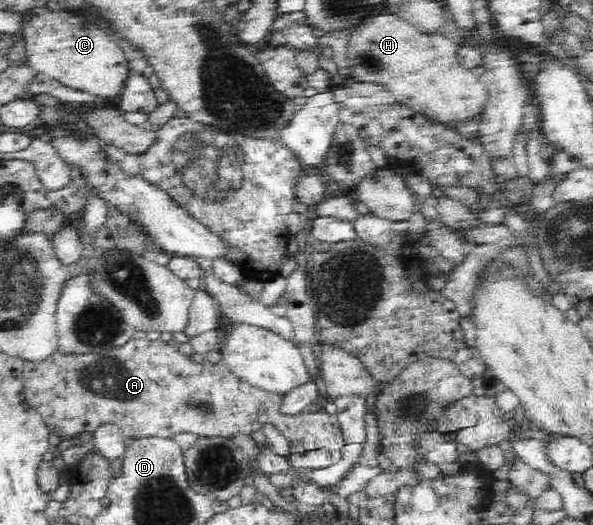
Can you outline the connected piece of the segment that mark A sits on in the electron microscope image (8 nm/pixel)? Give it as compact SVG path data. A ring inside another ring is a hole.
M160 338L156 341L132 339L126 346L114 348L110 353L100 351L98 354L64 356L56 352L40 364L24 362L22 377L28 406L40 414L49 432L61 441L78 438L80 433L94 434L96 429L108 424L115 425L126 437L136 440L144 437L172 438L178 433L230 440L244 435L251 437L252 433L264 431L266 425L272 425L290 443L300 443L304 451L324 449L336 441L342 441L342 428L338 425L336 414L330 415L326 411L297 415L283 413L283 393L272 393L250 385L236 377L224 361L195 363L179 352L177 345L168 345Z

